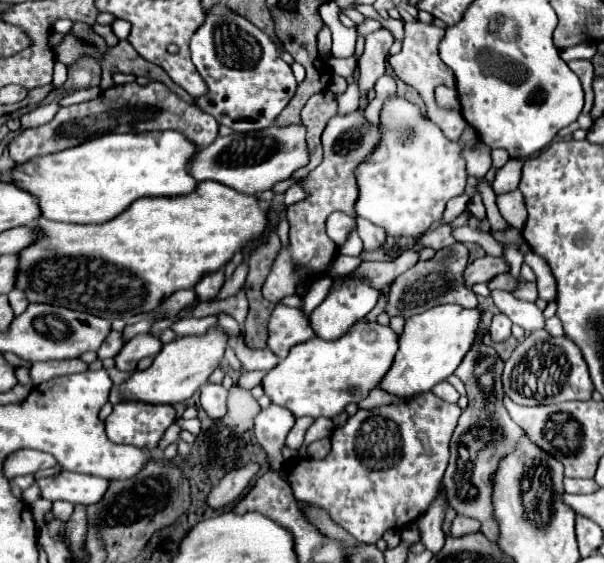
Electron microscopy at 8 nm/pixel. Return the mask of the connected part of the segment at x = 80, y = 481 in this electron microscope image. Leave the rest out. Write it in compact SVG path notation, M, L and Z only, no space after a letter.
M62 470L56 476L36 480L36 486L40 488L40 496L50 502L66 500L70 504L88 506L88 504L96 504L104 496L108 488L108 480Z

